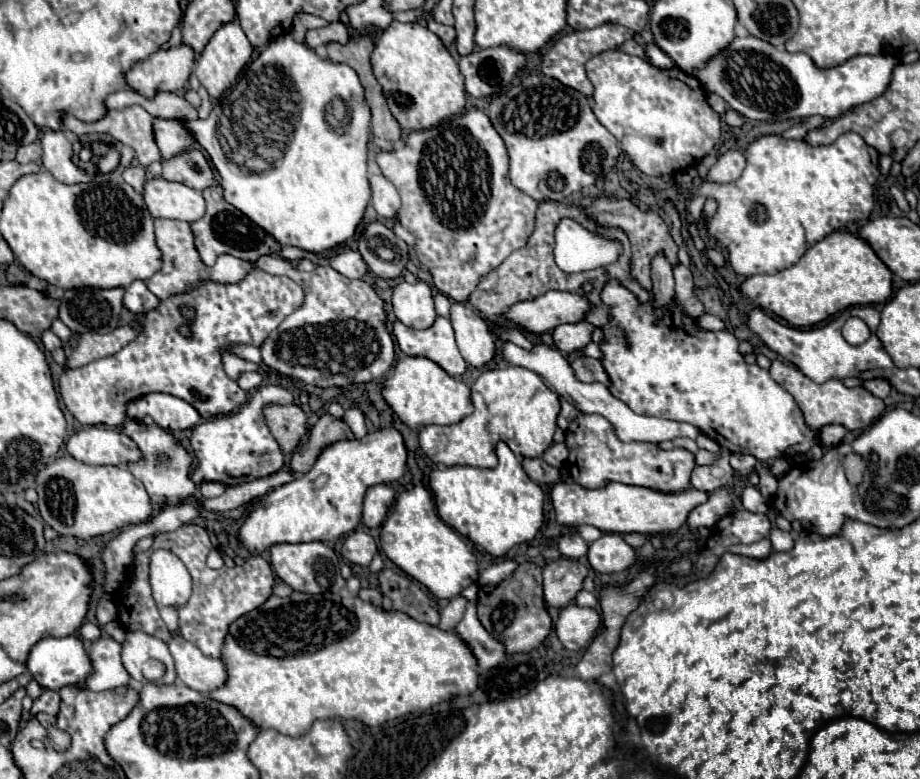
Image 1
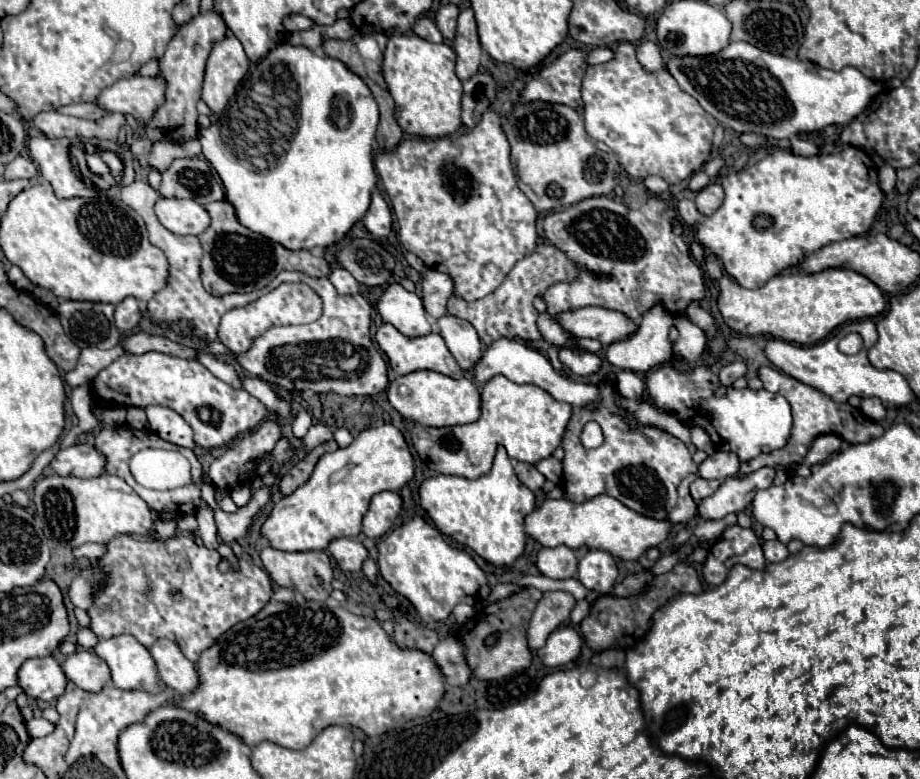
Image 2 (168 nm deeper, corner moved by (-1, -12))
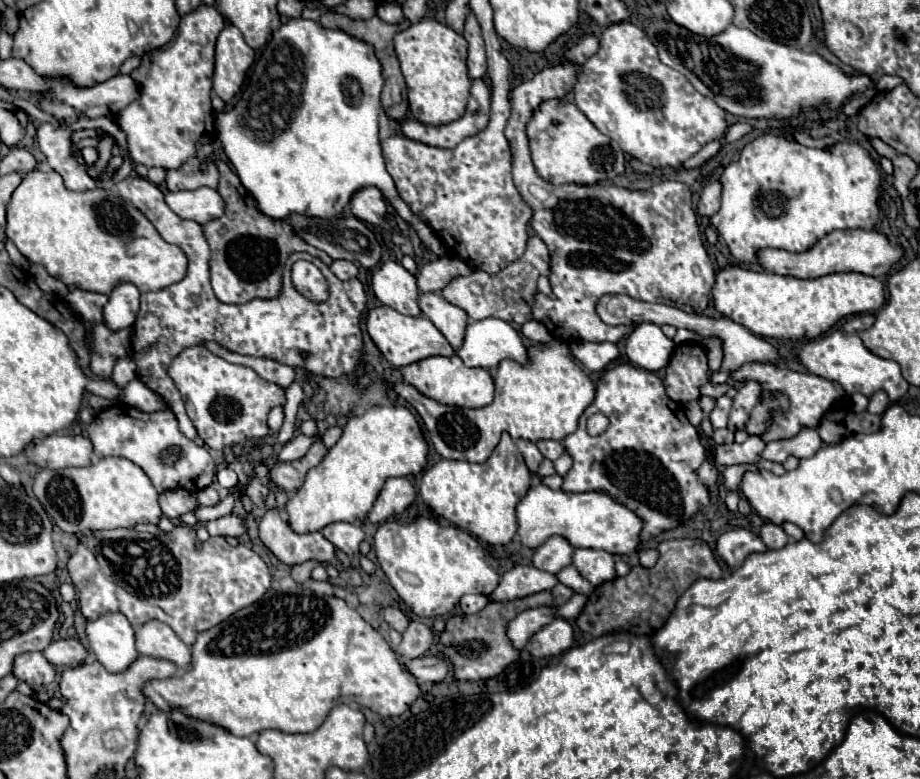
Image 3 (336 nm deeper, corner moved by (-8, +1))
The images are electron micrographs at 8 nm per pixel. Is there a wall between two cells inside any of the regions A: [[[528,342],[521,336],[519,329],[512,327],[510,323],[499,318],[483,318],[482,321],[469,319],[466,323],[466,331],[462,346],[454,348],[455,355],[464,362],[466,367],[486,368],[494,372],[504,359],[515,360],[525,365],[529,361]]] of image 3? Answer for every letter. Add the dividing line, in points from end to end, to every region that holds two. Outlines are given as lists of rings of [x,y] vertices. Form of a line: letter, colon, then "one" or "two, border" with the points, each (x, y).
A: one

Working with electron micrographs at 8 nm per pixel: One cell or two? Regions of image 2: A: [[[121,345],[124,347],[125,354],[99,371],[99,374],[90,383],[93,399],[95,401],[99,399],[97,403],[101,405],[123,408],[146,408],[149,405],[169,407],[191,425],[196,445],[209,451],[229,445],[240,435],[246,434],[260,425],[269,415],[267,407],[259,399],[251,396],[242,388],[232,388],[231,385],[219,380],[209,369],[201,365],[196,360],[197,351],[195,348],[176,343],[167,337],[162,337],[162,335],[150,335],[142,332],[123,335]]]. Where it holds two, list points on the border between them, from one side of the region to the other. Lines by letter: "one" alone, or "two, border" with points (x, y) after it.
A: two, border (125, 352), (141, 354), (148, 350), (158, 350), (161, 353), (195, 360)

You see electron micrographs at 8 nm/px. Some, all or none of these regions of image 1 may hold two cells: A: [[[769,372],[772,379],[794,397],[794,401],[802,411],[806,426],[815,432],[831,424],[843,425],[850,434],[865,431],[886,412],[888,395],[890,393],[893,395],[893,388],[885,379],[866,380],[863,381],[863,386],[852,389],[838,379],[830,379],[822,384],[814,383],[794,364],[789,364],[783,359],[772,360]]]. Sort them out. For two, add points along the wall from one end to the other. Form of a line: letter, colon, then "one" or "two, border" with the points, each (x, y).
A: two, border (862, 386), (875, 396), (886, 401)

